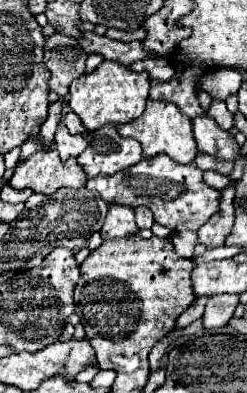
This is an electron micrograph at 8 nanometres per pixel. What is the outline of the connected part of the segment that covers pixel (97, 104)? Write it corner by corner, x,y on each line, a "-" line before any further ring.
105,60
101,66
91,72
83,74
81,78
75,78
69,86
69,108
81,118
83,126
89,132
95,132
109,124
125,124
133,122
145,112
145,102
149,98
149,74
145,72
133,72
117,62

